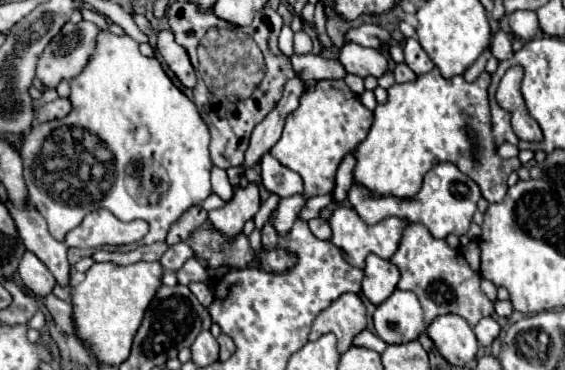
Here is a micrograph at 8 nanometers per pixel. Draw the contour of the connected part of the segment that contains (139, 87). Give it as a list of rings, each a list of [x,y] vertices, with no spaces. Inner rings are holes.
[[[99,32],[93,58],[89,58],[85,70],[71,80],[69,100],[73,104],[73,110],[65,118],[35,122],[33,128],[23,136],[21,144],[23,178],[27,192],[35,208],[45,216],[51,236],[55,240],[63,240],[65,234],[77,228],[89,212],[107,208],[115,218],[121,218],[123,222],[141,218],[149,224],[145,238],[135,244],[108,247],[111,251],[129,252],[137,246],[163,242],[167,238],[169,226],[177,222],[185,210],[201,204],[211,194],[209,174],[213,162],[209,158],[209,128],[205,126],[201,114],[197,114],[197,106],[171,82],[157,58],[143,56],[139,52],[139,44],[127,34],[115,36],[111,32]],[[135,156],[153,158],[165,170],[169,170],[169,190],[161,194],[157,204],[139,204],[125,190],[125,166]]]

